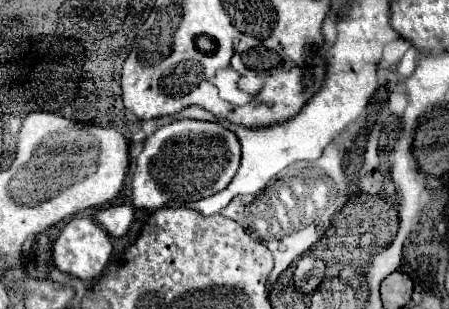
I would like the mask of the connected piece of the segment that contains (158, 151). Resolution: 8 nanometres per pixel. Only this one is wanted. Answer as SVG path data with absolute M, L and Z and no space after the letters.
M175 120L145 140L133 174L131 204L155 212L167 204L175 208L213 196L229 186L239 168L239 160L241 146L237 136L219 122Z

